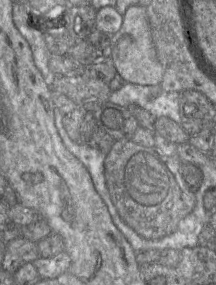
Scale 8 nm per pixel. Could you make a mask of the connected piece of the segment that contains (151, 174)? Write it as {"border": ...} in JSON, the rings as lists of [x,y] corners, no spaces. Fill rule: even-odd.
{"border":[[[117,140],[104,162],[105,183],[121,219],[138,235],[148,240],[161,239],[173,233],[179,222],[193,211],[196,205],[192,193],[181,174],[182,161],[178,156],[165,156],[156,147],[144,147],[132,140]]]}

